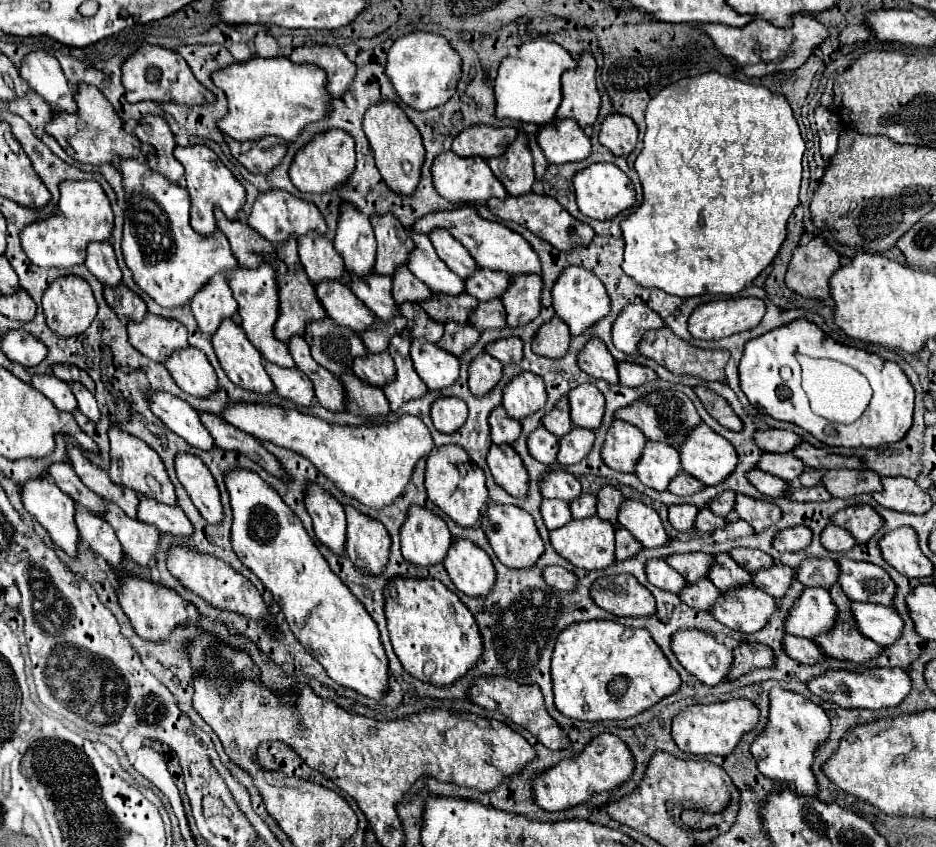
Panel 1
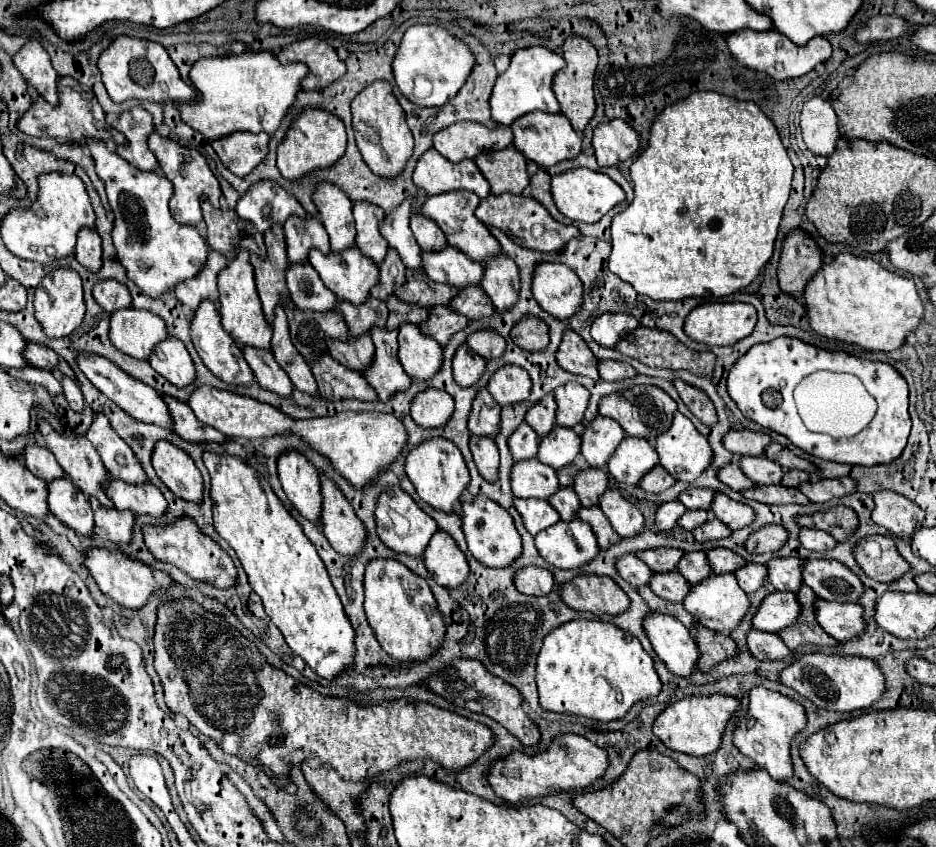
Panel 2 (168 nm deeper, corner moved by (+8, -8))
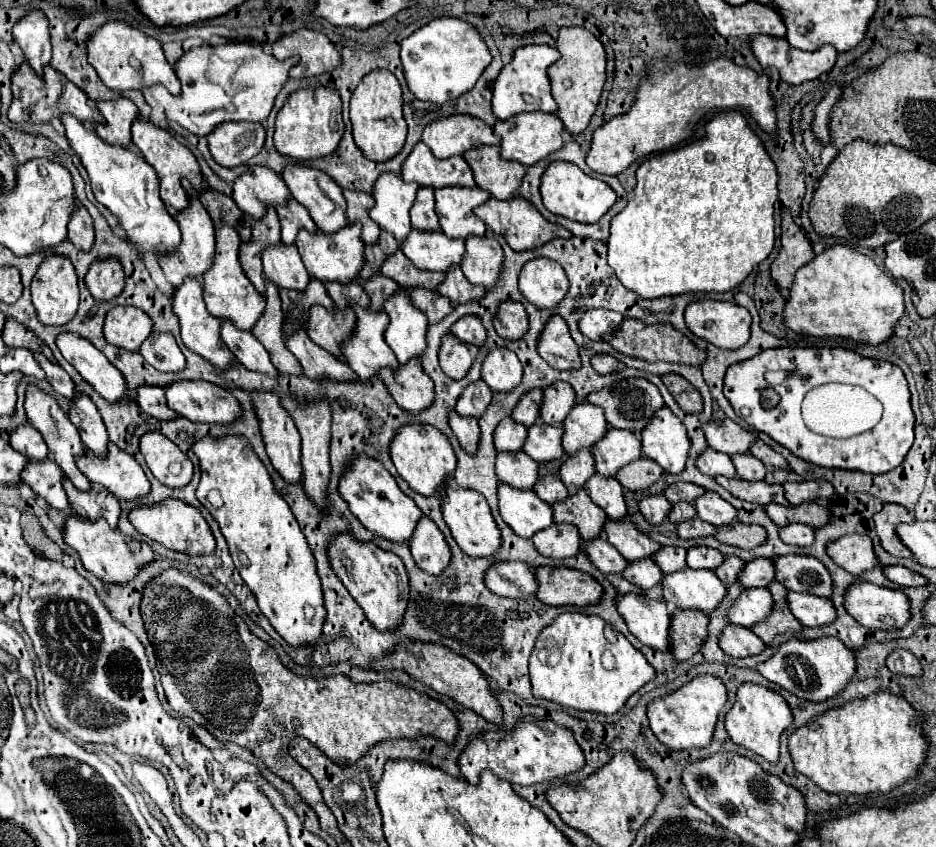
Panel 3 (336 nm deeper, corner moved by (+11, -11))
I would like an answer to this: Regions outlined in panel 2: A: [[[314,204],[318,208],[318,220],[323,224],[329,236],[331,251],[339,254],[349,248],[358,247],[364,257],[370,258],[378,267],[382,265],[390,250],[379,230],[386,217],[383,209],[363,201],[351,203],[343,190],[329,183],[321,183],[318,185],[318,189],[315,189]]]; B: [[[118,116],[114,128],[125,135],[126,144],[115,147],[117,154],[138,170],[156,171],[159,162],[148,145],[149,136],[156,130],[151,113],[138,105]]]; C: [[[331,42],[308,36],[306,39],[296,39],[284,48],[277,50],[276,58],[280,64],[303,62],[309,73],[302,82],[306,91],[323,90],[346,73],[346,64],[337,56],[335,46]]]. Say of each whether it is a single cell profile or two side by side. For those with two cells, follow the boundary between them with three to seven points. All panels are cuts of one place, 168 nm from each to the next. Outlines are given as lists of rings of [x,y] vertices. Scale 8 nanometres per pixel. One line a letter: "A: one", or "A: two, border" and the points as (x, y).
A: two, border (353, 203), (351, 210), (356, 232), (356, 246)
B: one
C: one

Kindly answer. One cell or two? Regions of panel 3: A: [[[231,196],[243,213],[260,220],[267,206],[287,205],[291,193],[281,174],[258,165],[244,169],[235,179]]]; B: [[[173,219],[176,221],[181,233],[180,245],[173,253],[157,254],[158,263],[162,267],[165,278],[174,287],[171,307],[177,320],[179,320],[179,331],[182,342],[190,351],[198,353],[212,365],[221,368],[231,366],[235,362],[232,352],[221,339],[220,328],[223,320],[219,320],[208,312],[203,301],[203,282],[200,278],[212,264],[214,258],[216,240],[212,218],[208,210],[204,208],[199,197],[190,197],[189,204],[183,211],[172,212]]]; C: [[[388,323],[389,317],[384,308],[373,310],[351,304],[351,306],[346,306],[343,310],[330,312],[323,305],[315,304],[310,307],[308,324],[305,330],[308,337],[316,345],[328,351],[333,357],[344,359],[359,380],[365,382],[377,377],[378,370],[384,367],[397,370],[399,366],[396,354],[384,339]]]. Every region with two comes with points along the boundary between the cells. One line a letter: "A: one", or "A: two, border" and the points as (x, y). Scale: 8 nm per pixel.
A: one
B: two, border (199, 279), (188, 275), (174, 288)
C: two, border (351, 305), (355, 315), (355, 324), (349, 337), (340, 346), (344, 358)

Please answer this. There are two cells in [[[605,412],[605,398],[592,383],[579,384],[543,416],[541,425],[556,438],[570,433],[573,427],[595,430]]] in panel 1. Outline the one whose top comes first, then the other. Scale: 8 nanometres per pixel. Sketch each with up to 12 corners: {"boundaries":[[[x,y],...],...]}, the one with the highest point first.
{"boundaries":[[[592,383],[566,395],[574,427],[595,430],[605,398]],[[562,396],[541,425],[557,439],[570,433],[569,399]]]}

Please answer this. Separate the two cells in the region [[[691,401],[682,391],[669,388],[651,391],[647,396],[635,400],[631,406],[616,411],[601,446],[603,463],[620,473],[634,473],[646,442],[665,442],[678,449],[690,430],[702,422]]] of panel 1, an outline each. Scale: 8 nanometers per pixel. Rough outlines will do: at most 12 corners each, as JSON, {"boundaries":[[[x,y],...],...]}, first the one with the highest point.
{"boundaries":[[[655,390],[614,417],[678,449],[702,418],[686,394]],[[614,417],[603,463],[634,473],[646,442],[637,426]]]}

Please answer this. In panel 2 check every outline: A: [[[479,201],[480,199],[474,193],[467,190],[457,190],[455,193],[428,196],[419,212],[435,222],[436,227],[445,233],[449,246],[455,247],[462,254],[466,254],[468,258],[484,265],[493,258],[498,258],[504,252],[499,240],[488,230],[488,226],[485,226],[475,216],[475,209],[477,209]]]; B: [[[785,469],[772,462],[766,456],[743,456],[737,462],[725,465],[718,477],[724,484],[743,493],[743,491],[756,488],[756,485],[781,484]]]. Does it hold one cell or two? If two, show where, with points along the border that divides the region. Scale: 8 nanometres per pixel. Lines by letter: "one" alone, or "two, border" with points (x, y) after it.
A: one
B: two, border (737, 462), (739, 468), (755, 485)

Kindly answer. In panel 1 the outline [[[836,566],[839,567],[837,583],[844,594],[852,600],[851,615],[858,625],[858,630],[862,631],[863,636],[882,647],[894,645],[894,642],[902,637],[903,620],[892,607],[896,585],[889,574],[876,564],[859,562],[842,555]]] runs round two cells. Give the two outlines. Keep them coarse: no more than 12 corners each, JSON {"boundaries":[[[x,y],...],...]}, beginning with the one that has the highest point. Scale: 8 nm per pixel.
{"boundaries":[[[842,555],[837,583],[852,602],[892,606],[883,568]],[[851,602],[863,636],[882,647],[902,637],[892,606]]]}

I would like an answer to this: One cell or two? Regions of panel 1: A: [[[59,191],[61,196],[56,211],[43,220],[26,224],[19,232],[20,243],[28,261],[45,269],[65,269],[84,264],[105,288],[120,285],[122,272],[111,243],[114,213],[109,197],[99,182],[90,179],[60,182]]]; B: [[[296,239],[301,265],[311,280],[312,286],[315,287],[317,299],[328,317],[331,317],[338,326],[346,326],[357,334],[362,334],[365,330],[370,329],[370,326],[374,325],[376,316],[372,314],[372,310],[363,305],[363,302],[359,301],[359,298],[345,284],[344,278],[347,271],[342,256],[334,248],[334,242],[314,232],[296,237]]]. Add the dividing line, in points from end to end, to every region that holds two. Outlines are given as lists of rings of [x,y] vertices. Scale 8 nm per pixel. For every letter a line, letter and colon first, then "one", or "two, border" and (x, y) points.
A: two, border (110, 242), (108, 240), (92, 241), (85, 249), (84, 263)
B: two, border (343, 280), (321, 280), (312, 283)

